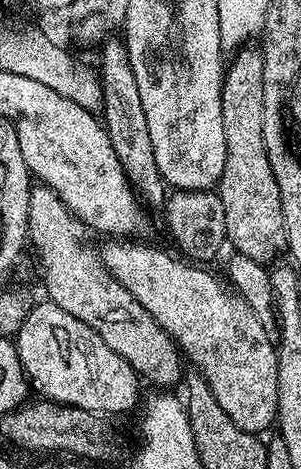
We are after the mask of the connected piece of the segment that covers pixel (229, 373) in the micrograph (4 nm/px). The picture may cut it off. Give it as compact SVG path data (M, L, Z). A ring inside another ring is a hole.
M113 239L103 249L103 260L107 271L117 282L135 295L138 303L149 312L165 329L165 334L173 338L174 344L187 358L188 364L198 369L207 379L215 399L235 427L254 435L264 434L264 429L272 430L277 420L277 400L279 399L279 371L277 370L277 347L274 338L263 331L263 323L251 311L244 299L234 295L223 284L220 276L212 277L208 268L185 259L172 257L151 245L136 245L133 239Z

